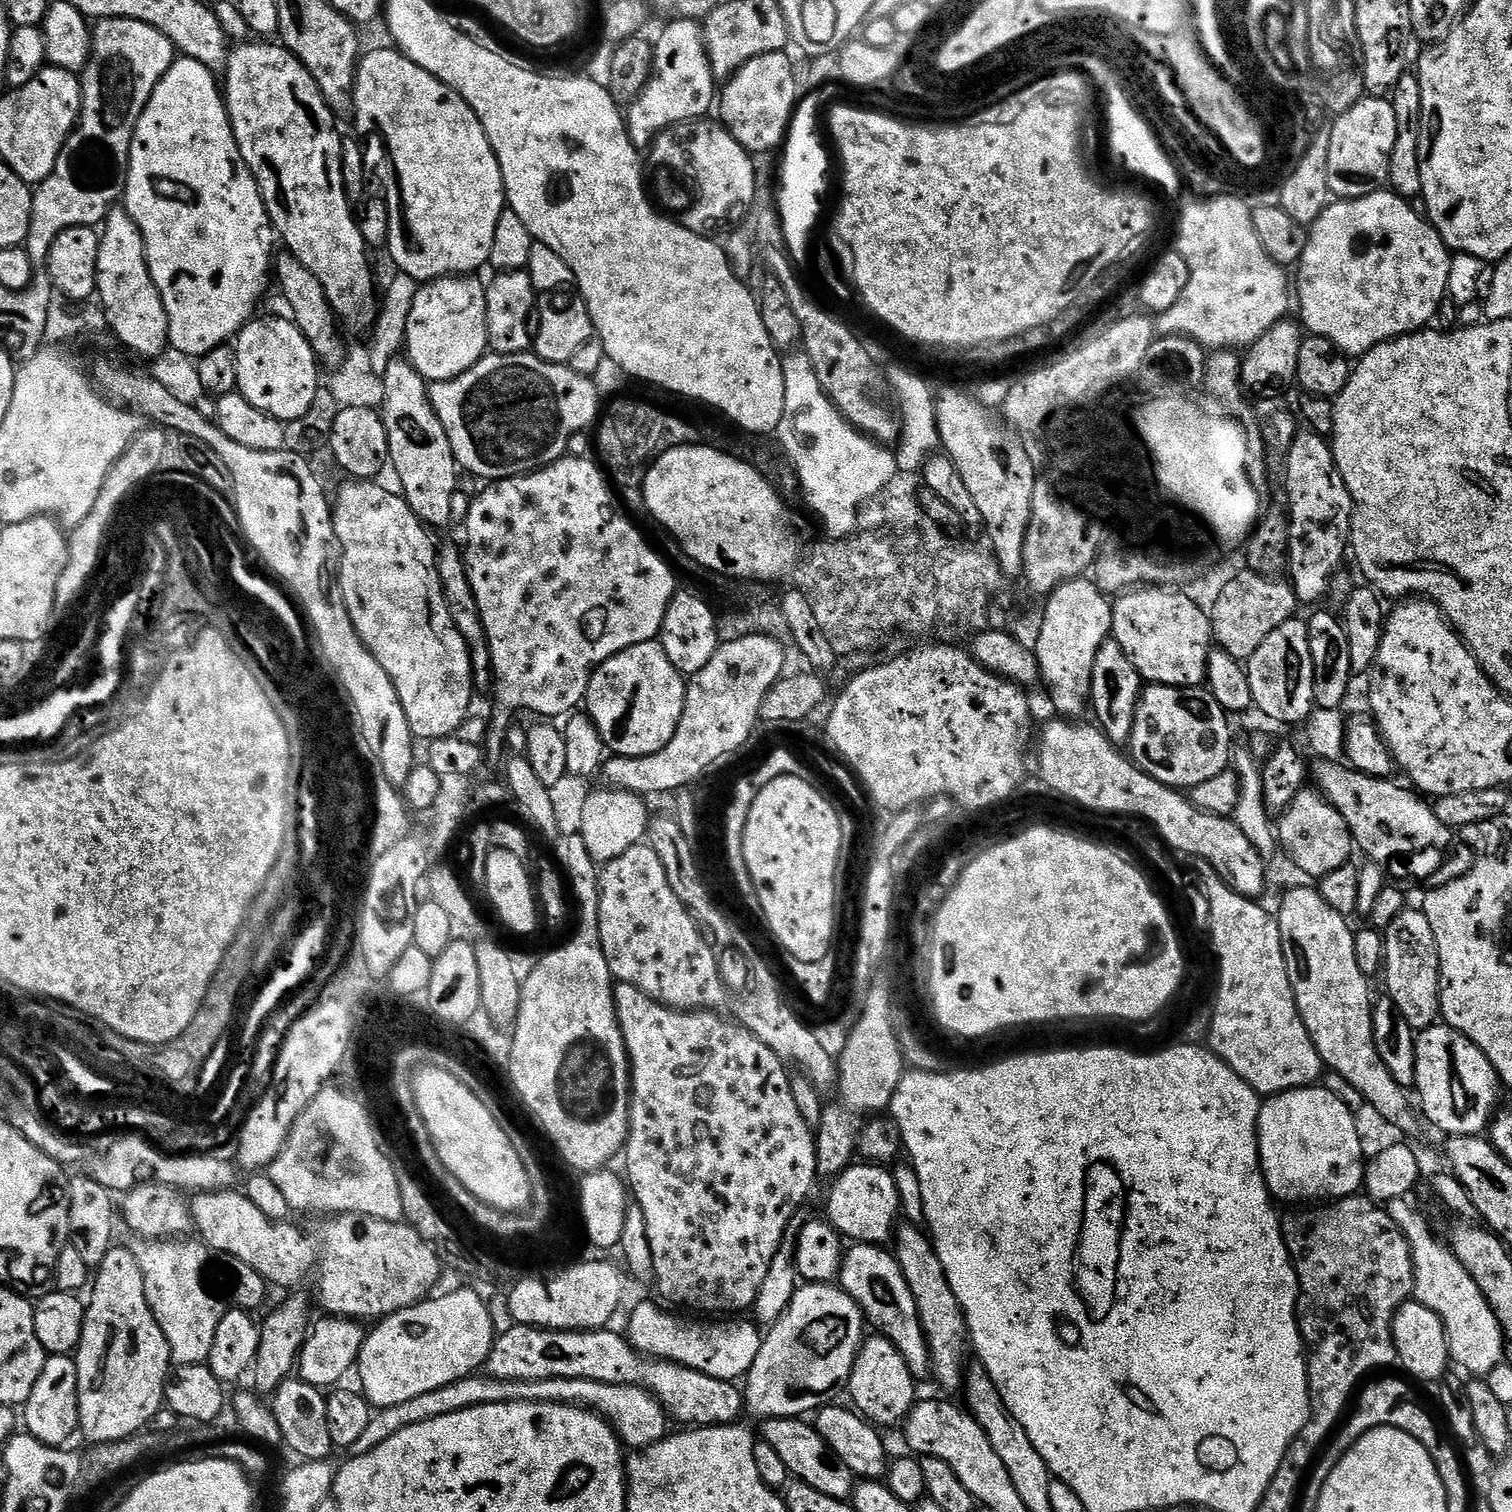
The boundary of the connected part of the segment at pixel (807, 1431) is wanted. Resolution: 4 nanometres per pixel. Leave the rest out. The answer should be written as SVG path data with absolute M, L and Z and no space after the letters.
M797 1417L766 1420L759 1425L759 1435L776 1450L789 1475L806 1482L808 1486L813 1486L819 1493L839 1500L848 1500L855 1491L856 1477L846 1466L846 1462L830 1450L820 1432L811 1423L806 1423L808 1422Z

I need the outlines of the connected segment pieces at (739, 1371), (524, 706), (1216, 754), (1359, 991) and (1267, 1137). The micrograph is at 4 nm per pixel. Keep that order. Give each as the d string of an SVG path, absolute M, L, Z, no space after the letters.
M640 1304L631 1309L626 1339L637 1352L693 1368L710 1378L736 1382L747 1377L754 1358L758 1358L762 1339L761 1329L751 1319L724 1318L721 1324L695 1324L663 1312L661 1305L656 1304Z
M565 455L563 458L555 460L550 466L539 468L537 472L498 480L489 483L485 488L488 489L468 508L468 545L465 543L462 551L466 574L470 578L470 586L474 590L482 626L486 630L488 639L494 693L496 692L494 704L503 709L511 709L516 714L520 714L522 711L533 712L536 718L567 717L579 709L576 708L579 704L581 707L585 703L588 683L593 672L600 665L605 664L610 658L614 658L614 654L618 654L630 646L638 646L642 642L650 642L659 637L670 602L678 591L675 576L677 573L674 571L673 565L667 559L664 561L644 541L643 534L615 508L616 500L612 497L613 489L606 479L601 465L595 459Z
M1154 684L1143 689L1130 741L1130 756L1150 778L1167 787L1191 790L1229 771L1234 756L1229 713L1203 687L1171 688Z
M1295 886L1283 893L1284 901L1278 911L1282 950L1286 958L1286 970L1290 974L1290 986L1294 990L1296 1005L1300 1011L1302 1022L1324 1060L1325 1069L1341 1075L1346 1082L1354 1086L1362 1094L1365 1104L1374 1106L1383 1118L1388 1119L1404 1134L1410 1133L1412 1128L1412 1112L1408 1109L1409 1093L1386 1070L1386 1062L1378 1058L1378 1050L1374 1046L1374 1030L1372 1029L1372 1009L1374 996L1368 993L1369 977L1358 970L1355 957L1354 928L1348 925L1349 921L1338 910L1334 910L1322 898L1322 894L1315 887L1301 888Z
M1309 1086L1306 1088L1295 1088L1289 1092L1279 1092L1276 1096L1269 1096L1260 1105L1260 1117L1256 1123L1256 1137L1260 1147L1260 1169L1264 1172L1264 1181L1268 1191L1272 1193L1277 1201L1285 1200L1288 1206L1296 1206L1299 1200L1304 1202L1335 1202L1345 1200L1348 1196L1357 1195L1365 1187L1366 1159L1362 1152L1362 1145L1358 1140L1357 1127L1355 1125L1356 1113L1347 1108L1342 1100L1335 1096L1325 1086Z

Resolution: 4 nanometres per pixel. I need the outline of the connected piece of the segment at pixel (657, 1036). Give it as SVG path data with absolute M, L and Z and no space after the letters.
M617 983L614 991L616 1017L620 1019L620 1029L628 1047L628 1062L632 1065L632 1114L628 1124L628 1142L622 1149L622 1161L628 1171L626 1184L634 1197L634 1203L642 1210L642 1214L646 1214L646 1238L650 1238L650 1254L654 1254L654 1287L660 1291L661 1301L669 1300L692 1312L747 1313L758 1298L768 1267L774 1261L788 1224L796 1212L805 1207L812 1187L818 1183L816 1132L813 1125L802 1118L794 1102L792 1076L787 1072L789 1069L785 1061L774 1054L766 1042L759 1040L751 1027L743 1028L732 1020L723 1020L720 1017L723 1015L716 1010L682 1012L678 1008L667 1008L629 984Z

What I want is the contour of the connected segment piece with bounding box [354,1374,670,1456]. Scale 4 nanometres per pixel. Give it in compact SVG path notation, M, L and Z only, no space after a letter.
M473 1374L450 1386L430 1390L430 1394L422 1394L419 1398L410 1398L410 1402L398 1402L398 1406L379 1409L366 1426L362 1438L358 1438L358 1442L354 1445L355 1455L361 1456L382 1446L382 1442L386 1442L394 1434L398 1434L398 1430L406 1430L406 1426L418 1426L418 1422L430 1422L430 1418L458 1414L458 1410L470 1410L474 1406L505 1404L506 1402L554 1402L555 1404L575 1404L591 1408L615 1428L617 1436L632 1450L654 1446L670 1432L668 1413L656 1401L656 1397L644 1388L635 1388L629 1384L607 1384L582 1378L499 1380L487 1374Z

